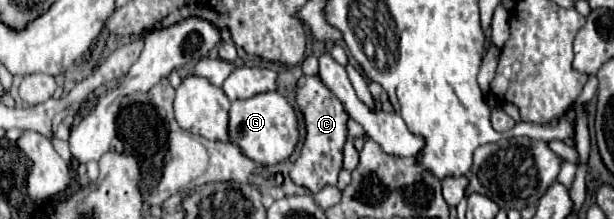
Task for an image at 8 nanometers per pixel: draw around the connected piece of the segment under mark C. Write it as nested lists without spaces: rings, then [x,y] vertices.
[[[302,76],[296,84],[296,106],[302,112],[306,138],[300,156],[292,164],[290,178],[294,184],[308,188],[312,194],[320,192],[328,184],[336,184],[338,172],[342,170],[342,154],[348,138],[348,112],[344,104],[326,88],[320,76]]]

